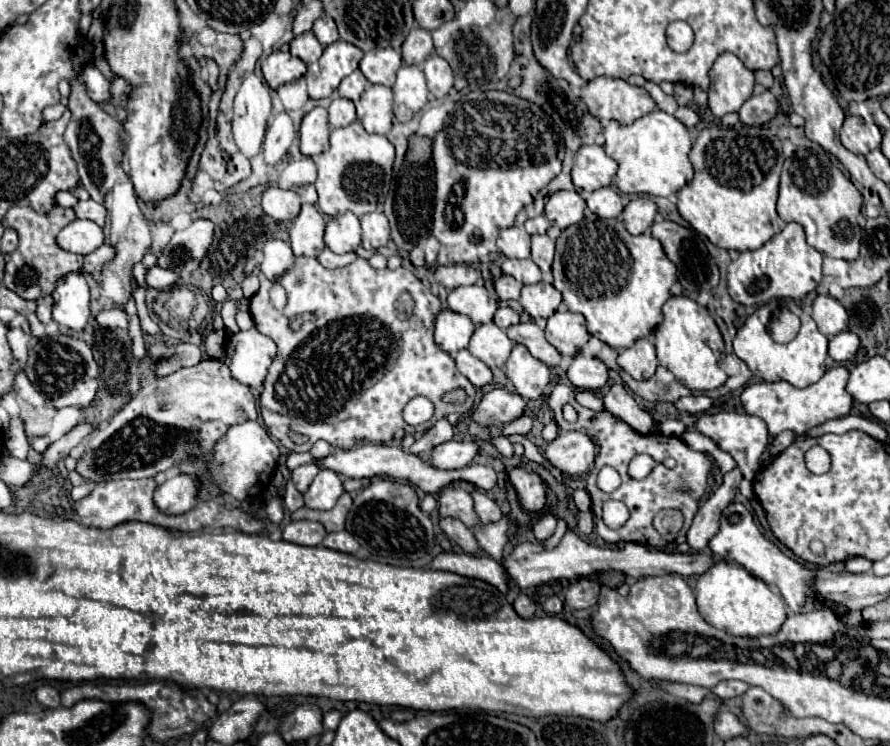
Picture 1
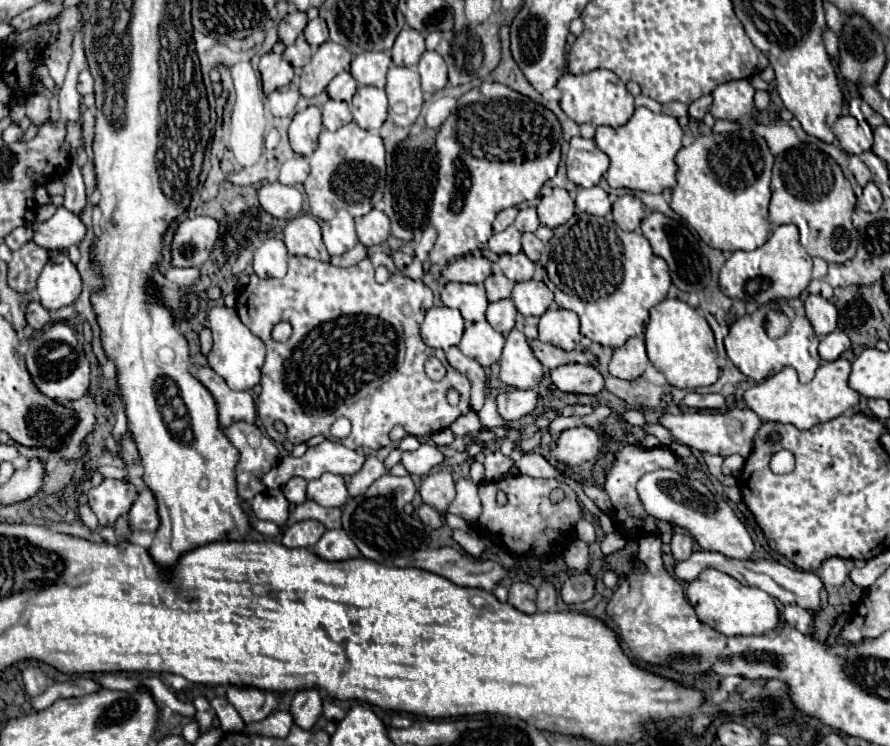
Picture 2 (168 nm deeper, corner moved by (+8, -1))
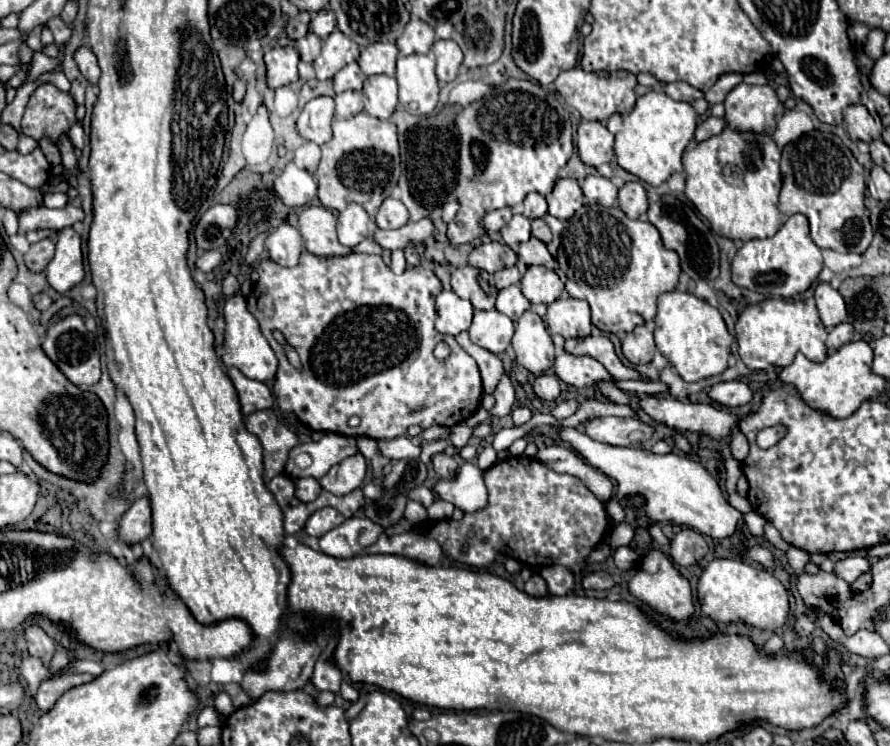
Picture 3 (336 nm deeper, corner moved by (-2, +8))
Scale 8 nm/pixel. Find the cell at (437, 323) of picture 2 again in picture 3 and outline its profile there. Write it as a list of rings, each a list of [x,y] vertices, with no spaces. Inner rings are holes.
[[[441,291],[435,299],[437,319],[435,329],[443,335],[459,335],[467,331],[473,317],[473,307],[465,299],[459,299],[453,291]]]

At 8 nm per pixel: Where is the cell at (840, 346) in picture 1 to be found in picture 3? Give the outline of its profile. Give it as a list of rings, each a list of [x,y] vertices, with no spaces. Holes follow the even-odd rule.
[[[841,323],[841,325],[837,325],[837,327],[831,329],[825,345],[835,351],[835,349],[839,349],[845,343],[851,343],[851,341],[853,341],[853,327],[849,323]]]

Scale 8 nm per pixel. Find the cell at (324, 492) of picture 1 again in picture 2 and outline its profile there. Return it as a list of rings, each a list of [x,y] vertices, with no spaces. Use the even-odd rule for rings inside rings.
[[[327,472],[319,480],[311,480],[307,486],[307,498],[327,508],[343,508],[347,502],[347,488],[343,488],[343,476]]]

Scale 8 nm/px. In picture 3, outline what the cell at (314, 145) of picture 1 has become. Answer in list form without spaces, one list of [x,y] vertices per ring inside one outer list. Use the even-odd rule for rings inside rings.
[[[315,97],[303,107],[297,119],[297,131],[303,139],[323,145],[331,139],[331,121],[333,121],[333,99]]]

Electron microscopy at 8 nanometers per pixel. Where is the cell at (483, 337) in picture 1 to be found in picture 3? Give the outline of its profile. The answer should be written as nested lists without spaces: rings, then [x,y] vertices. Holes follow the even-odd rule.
[[[497,309],[491,311],[475,311],[473,323],[469,327],[471,341],[495,355],[503,353],[513,337],[513,321],[499,313]]]

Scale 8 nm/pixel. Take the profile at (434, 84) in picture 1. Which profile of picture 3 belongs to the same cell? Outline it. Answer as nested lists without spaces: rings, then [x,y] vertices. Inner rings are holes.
[[[451,39],[447,41],[437,41],[433,45],[433,53],[435,53],[435,75],[439,79],[439,83],[449,83],[457,77],[457,69],[463,63],[463,53],[459,51],[459,45]]]

